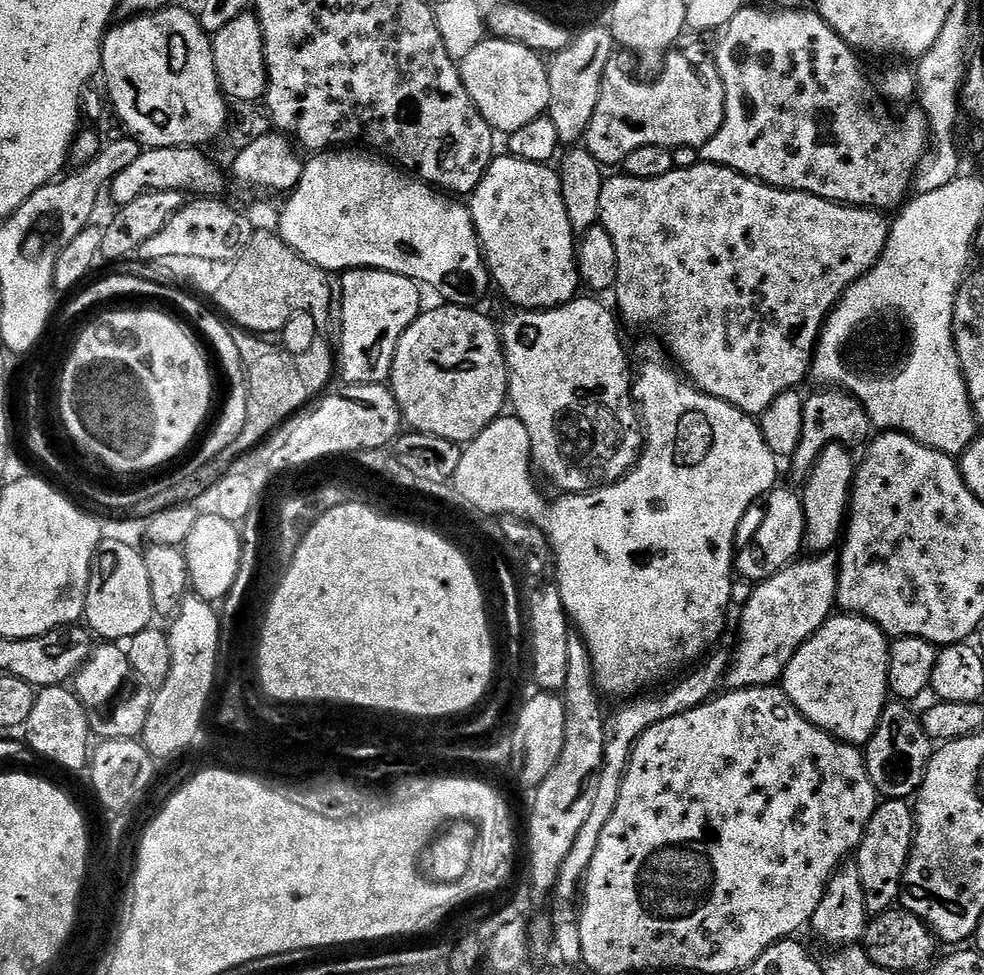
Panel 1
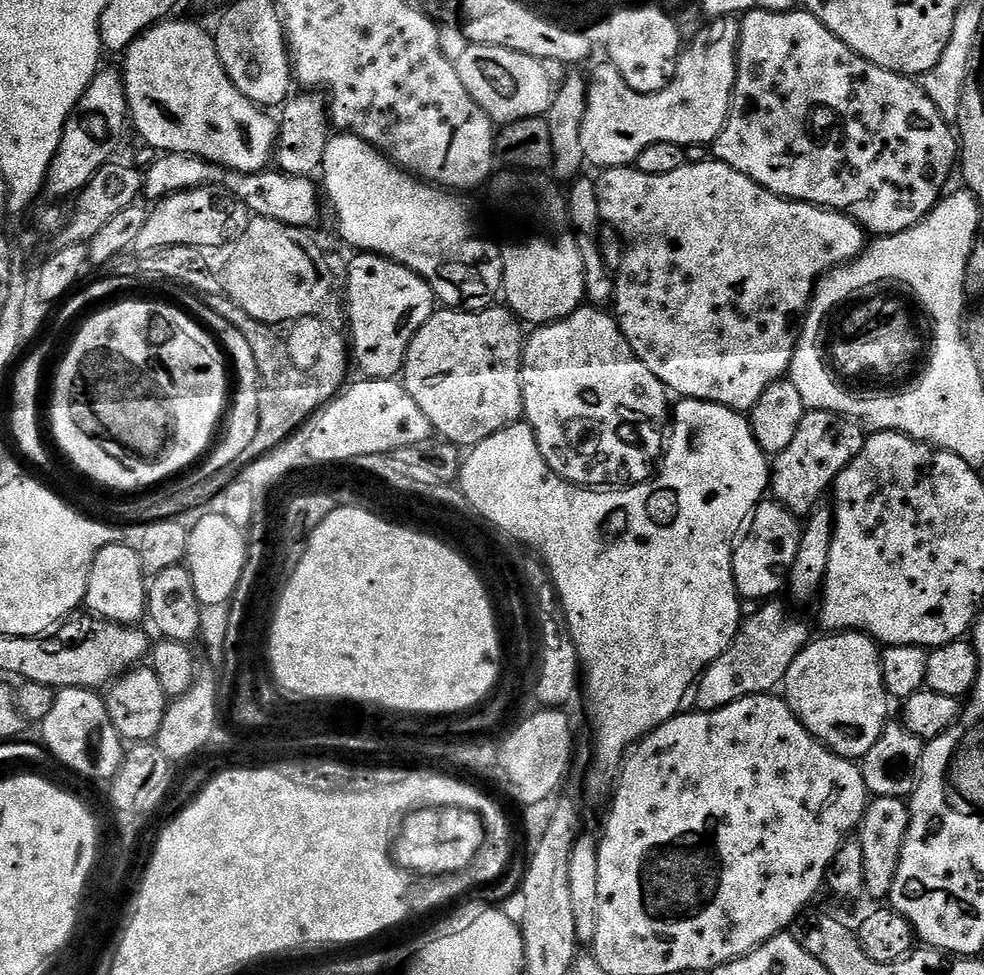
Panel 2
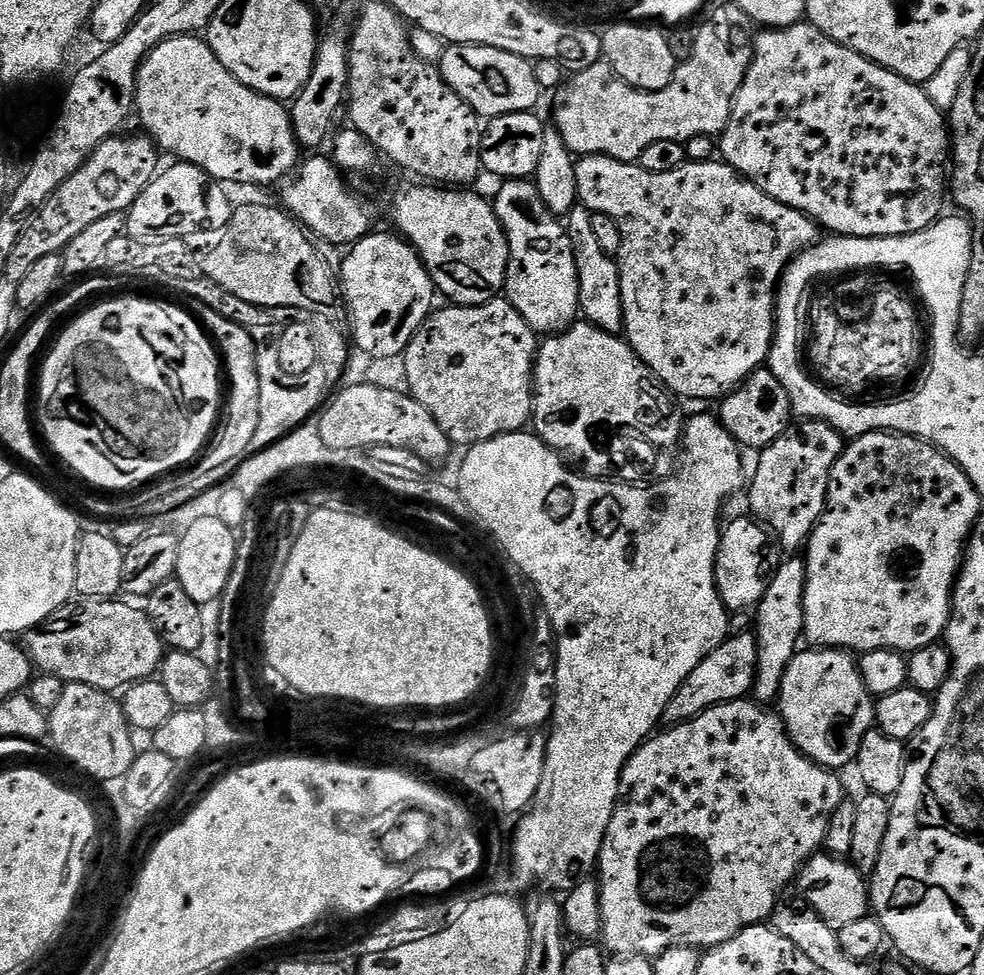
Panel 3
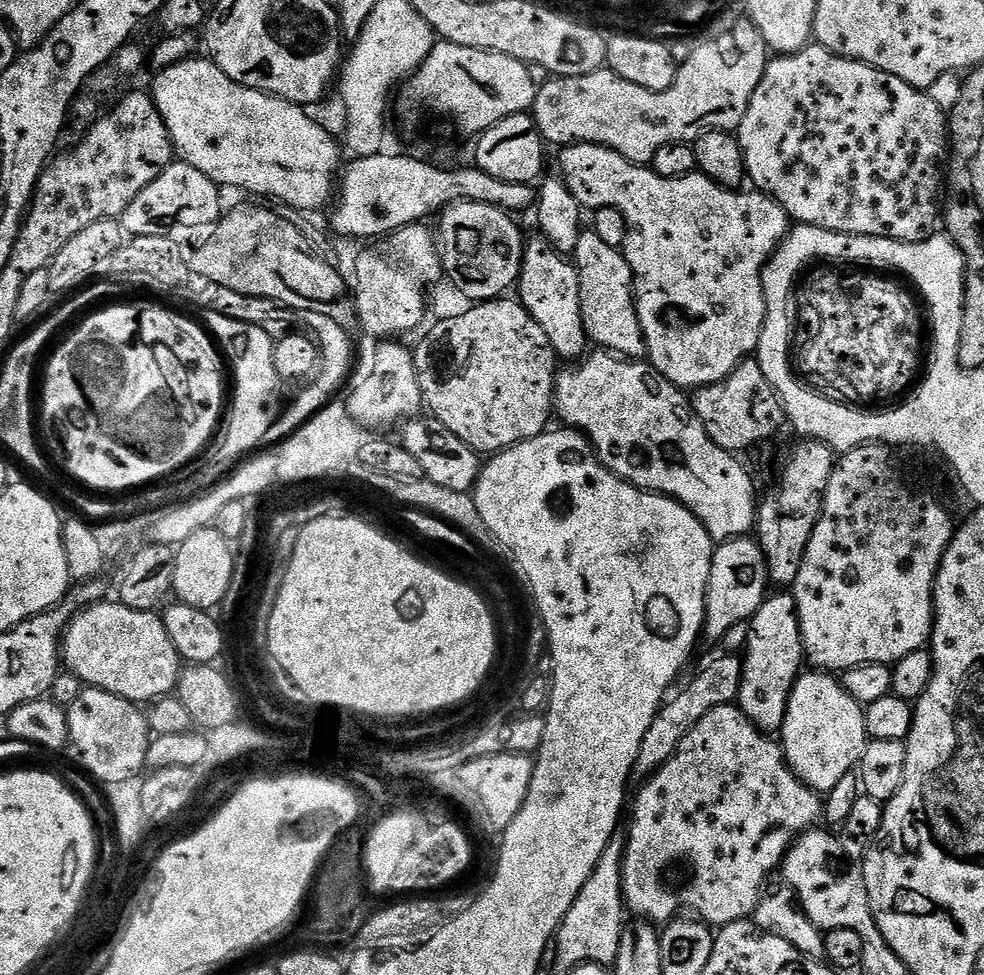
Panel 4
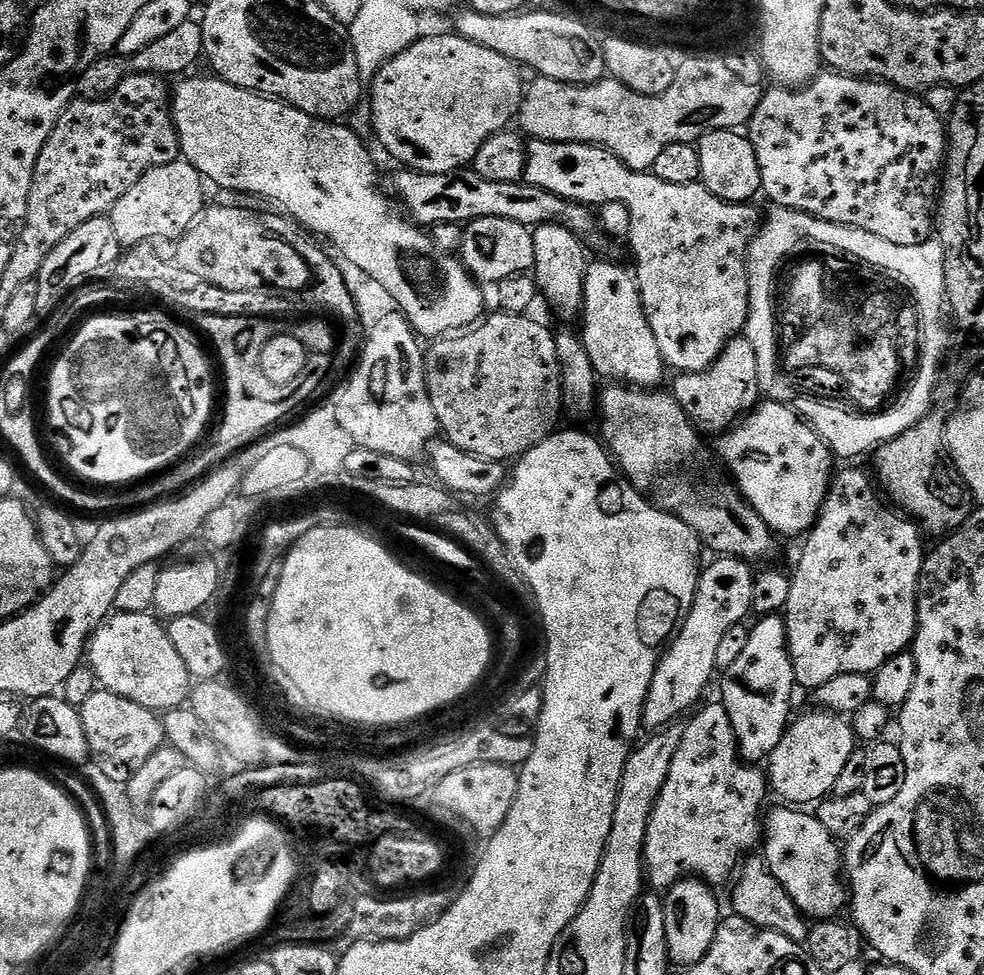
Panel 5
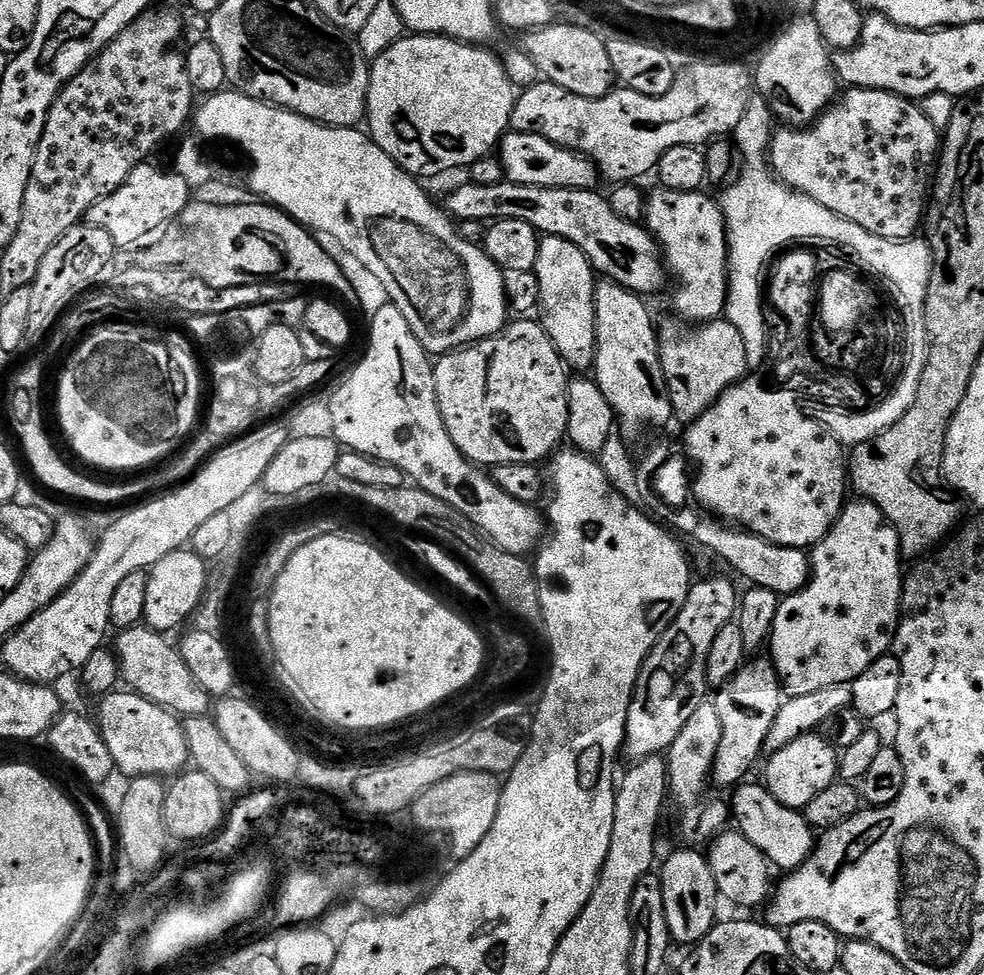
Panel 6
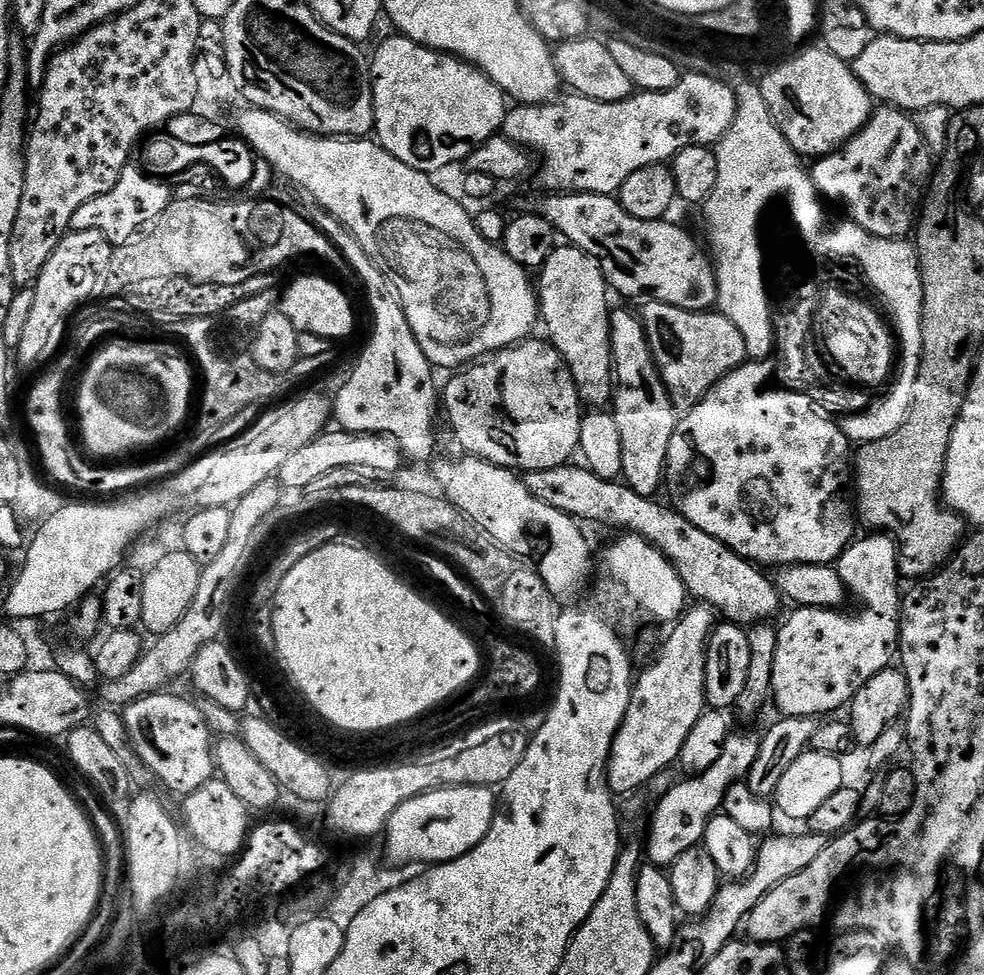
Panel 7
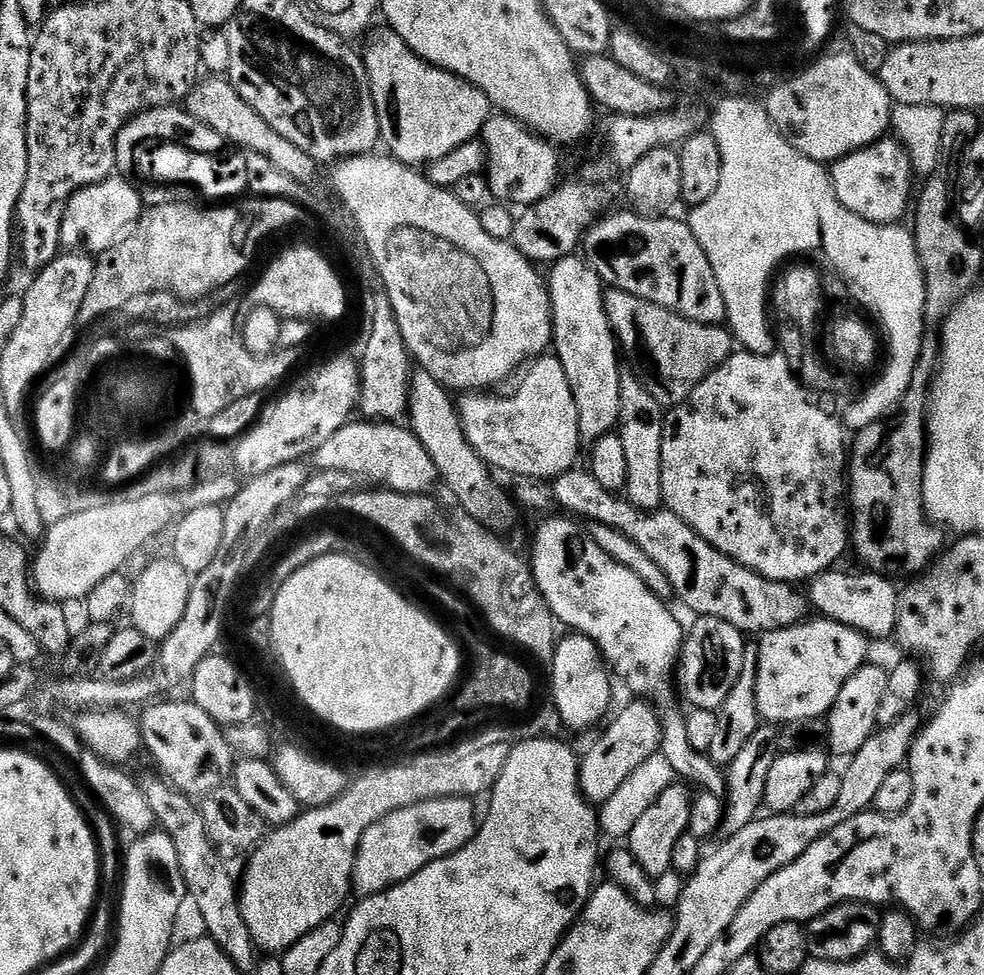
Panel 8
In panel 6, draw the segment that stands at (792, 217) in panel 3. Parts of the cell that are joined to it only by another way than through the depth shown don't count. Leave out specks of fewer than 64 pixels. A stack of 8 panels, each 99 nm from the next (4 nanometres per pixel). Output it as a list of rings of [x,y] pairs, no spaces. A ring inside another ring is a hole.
[[[507,131],[498,145],[498,159],[504,168],[507,183],[543,188],[591,188],[597,187],[596,163],[582,152],[571,152],[533,132]],[[661,187],[659,191],[647,197],[642,220],[660,246],[667,275],[676,279],[676,289],[672,292],[672,308],[676,312],[673,313],[693,325],[719,320],[728,307],[728,235],[719,203],[713,197],[711,200],[704,190],[675,192]]]

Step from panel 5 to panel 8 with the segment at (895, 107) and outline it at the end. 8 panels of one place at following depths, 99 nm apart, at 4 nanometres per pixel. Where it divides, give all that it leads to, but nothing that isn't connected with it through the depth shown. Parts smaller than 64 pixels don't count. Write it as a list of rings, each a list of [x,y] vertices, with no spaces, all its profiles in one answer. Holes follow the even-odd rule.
[[[885,138],[879,140],[846,158],[835,161],[831,165],[830,175],[838,202],[842,202],[842,206],[846,206],[846,210],[858,214],[858,218],[862,218],[871,224],[900,224],[907,212],[909,215],[910,205],[914,200],[914,188],[912,192],[914,171],[911,156],[898,139]]]

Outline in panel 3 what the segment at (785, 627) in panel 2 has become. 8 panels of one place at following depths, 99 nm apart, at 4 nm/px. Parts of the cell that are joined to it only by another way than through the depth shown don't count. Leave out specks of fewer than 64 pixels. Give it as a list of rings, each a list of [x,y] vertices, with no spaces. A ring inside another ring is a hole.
[[[751,631],[737,632],[726,642],[713,650],[700,665],[682,682],[682,686],[670,698],[670,706],[666,706],[663,723],[675,726],[685,720],[693,720],[707,708],[716,704],[725,704],[731,700],[743,700],[751,693],[756,682],[756,637]]]

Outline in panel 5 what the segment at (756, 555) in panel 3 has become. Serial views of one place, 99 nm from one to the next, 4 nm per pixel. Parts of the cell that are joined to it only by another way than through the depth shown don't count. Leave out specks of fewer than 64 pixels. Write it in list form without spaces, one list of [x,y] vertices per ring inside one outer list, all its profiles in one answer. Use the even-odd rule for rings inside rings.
[[[722,556],[713,561],[709,568],[707,565],[701,571],[692,609],[656,663],[644,703],[644,724],[652,730],[667,728],[669,724],[679,721],[683,712],[691,713],[701,703],[700,695],[704,687],[711,682],[712,675],[714,680],[718,672],[714,657],[722,643],[722,634],[726,634],[730,626],[744,624],[752,612],[753,565],[733,556]]]

